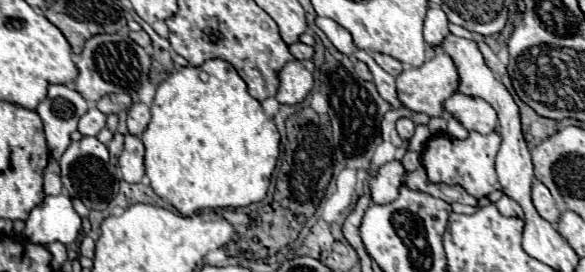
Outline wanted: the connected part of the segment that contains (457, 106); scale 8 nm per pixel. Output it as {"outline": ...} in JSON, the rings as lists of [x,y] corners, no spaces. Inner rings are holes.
{"outline":[[[454,93],[446,101],[444,107],[446,107],[446,115],[460,119],[460,123],[468,131],[478,131],[478,133],[486,135],[486,133],[492,133],[498,125],[498,115],[496,115],[494,107],[486,101],[482,101],[480,97],[466,97],[466,95]]]}

